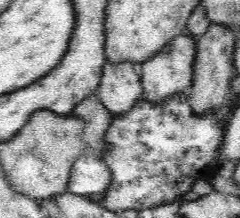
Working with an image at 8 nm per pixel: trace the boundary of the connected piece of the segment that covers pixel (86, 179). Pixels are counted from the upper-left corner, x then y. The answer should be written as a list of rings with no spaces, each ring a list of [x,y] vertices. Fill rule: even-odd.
[[[86,153],[72,166],[70,170],[70,182],[67,183],[67,191],[70,193],[103,194],[108,190],[112,182],[112,171],[102,160]]]

